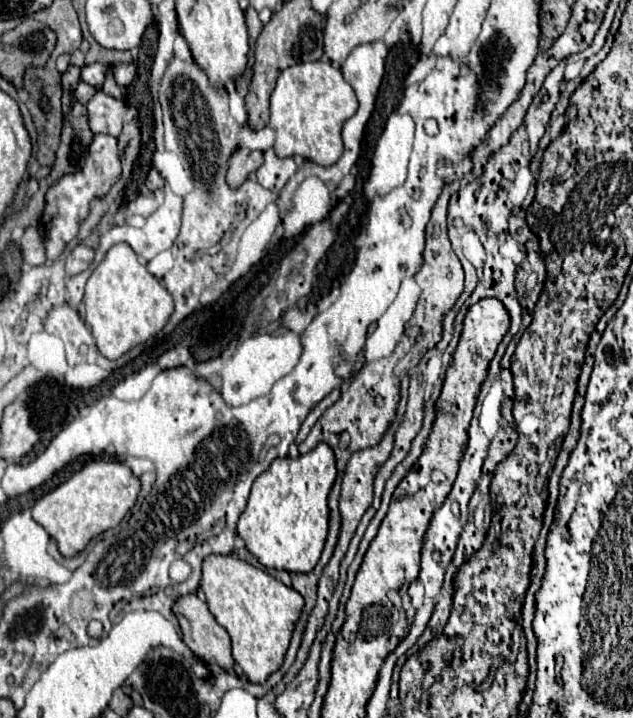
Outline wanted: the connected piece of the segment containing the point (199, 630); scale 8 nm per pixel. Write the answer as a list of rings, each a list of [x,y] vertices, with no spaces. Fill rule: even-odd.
[[[187,594],[187,596],[177,600],[173,612],[179,620],[179,626],[181,626],[181,632],[183,632],[183,642],[191,648],[191,652],[197,658],[201,658],[205,664],[215,664],[215,666],[231,672],[233,666],[235,666],[235,660],[233,660],[233,654],[231,654],[231,638],[229,638],[227,630],[217,624],[217,620],[209,612],[205,600],[201,600],[197,594]]]

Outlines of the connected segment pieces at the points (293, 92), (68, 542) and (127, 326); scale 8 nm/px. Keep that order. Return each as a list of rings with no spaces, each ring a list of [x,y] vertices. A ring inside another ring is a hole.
[[[303,62],[289,66],[279,74],[271,94],[271,122],[275,130],[275,154],[279,158],[301,156],[319,166],[331,166],[343,154],[341,128],[357,112],[359,104],[353,88],[345,82],[341,70],[329,62]]]
[[[103,458],[88,462],[90,461],[94,462],[87,464],[81,472],[73,474],[51,494],[37,500],[31,508],[33,520],[47,530],[47,534],[57,542],[59,552],[67,558],[83,552],[95,536],[119,526],[141,492],[141,480],[131,472],[127,464]]]
[[[117,244],[107,252],[105,260],[87,280],[83,302],[87,310],[85,322],[91,326],[99,352],[109,360],[121,358],[135,346],[159,334],[175,310],[167,288],[137,260],[127,244]]]

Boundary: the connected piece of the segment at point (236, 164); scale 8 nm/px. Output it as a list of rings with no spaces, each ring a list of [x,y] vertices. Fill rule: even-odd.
[[[239,148],[239,150],[235,150],[235,154],[231,156],[227,182],[229,182],[233,188],[237,188],[237,186],[243,184],[243,180],[249,178],[249,174],[255,172],[261,164],[263,164],[263,154],[261,154],[261,152],[251,152],[249,148]]]

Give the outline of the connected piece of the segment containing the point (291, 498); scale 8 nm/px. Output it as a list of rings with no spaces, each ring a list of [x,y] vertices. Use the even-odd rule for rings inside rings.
[[[319,444],[315,450],[291,460],[275,460],[259,480],[255,480],[247,508],[243,516],[239,518],[237,524],[237,534],[245,540],[247,550],[259,558],[259,562],[265,568],[275,568],[275,570],[285,570],[293,574],[309,574],[315,564],[319,562],[319,556],[323,552],[327,532],[329,532],[329,506],[327,506],[327,496],[335,484],[337,478],[337,464],[335,464],[335,454],[327,444]]]

